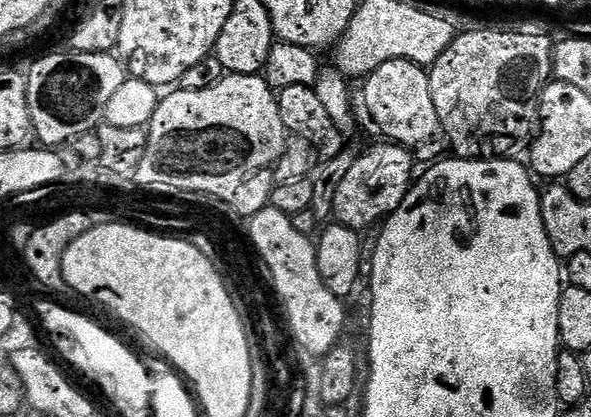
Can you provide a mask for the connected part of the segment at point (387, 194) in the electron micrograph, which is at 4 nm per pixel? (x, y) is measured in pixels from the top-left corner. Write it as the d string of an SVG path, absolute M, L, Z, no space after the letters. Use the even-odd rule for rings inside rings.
M381 142L363 150L336 192L333 218L359 233L366 233L369 227L377 228L390 218L393 211L400 209L416 179L416 160L413 154L396 143Z

